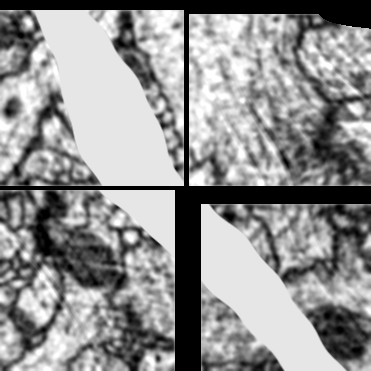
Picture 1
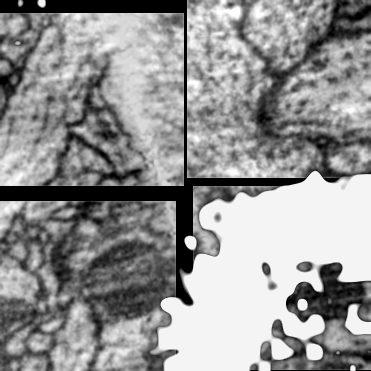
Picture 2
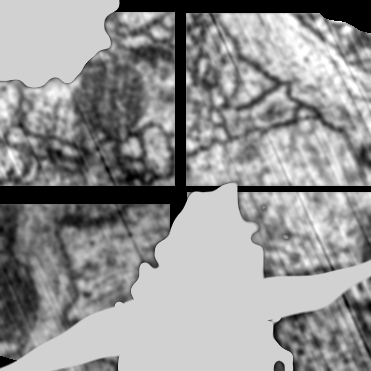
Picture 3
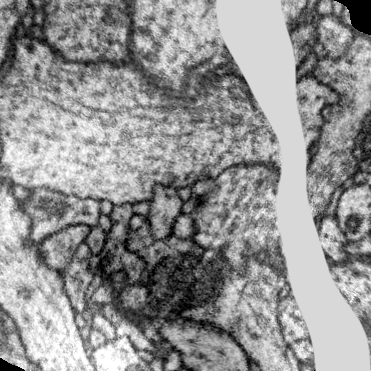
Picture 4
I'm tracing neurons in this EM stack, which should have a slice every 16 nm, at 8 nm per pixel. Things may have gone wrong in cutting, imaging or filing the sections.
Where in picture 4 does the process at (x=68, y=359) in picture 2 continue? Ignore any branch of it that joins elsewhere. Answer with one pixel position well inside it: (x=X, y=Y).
(x=216, y=355)

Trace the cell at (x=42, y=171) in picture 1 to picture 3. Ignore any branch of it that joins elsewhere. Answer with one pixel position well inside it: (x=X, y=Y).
(x=222, y=53)

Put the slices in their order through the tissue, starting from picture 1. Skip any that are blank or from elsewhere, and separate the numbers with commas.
1, 4, 2, 3

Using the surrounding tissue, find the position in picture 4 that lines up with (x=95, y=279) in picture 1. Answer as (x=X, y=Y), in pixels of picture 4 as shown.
(x=209, y=284)

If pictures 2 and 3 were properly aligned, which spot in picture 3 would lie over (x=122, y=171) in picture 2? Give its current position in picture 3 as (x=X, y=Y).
(x=229, y=116)

